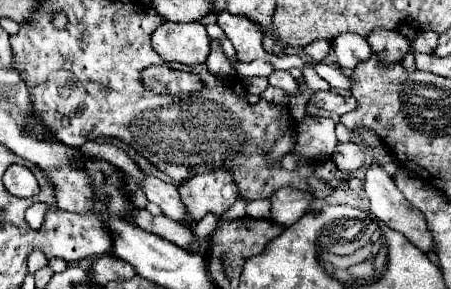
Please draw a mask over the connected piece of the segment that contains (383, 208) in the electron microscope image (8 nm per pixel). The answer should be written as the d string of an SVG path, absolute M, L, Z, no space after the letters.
M373 164L369 170L367 170L367 176L365 176L365 192L369 196L369 202L371 202L371 212L381 220L385 222L389 228L401 232L413 246L417 246L421 252L429 254L429 252L435 252L435 244L433 244L433 236L425 224L425 216L413 208L407 198L399 192L399 188L395 186L393 178L377 164Z

